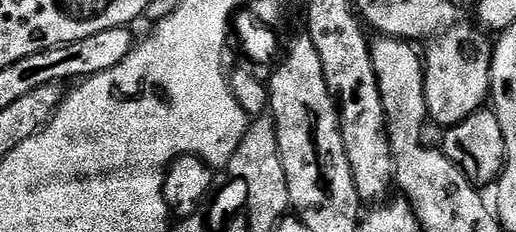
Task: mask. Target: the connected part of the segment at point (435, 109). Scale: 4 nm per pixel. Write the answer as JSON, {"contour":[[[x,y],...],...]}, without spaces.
{"contour":[[[452,32],[448,44],[441,48],[432,48],[426,54],[426,79],[424,82],[424,101],[428,107],[431,123],[451,126],[470,118],[470,114],[485,107],[492,90],[492,52],[484,44],[475,48],[468,44],[463,48],[460,43],[464,36]]]}

